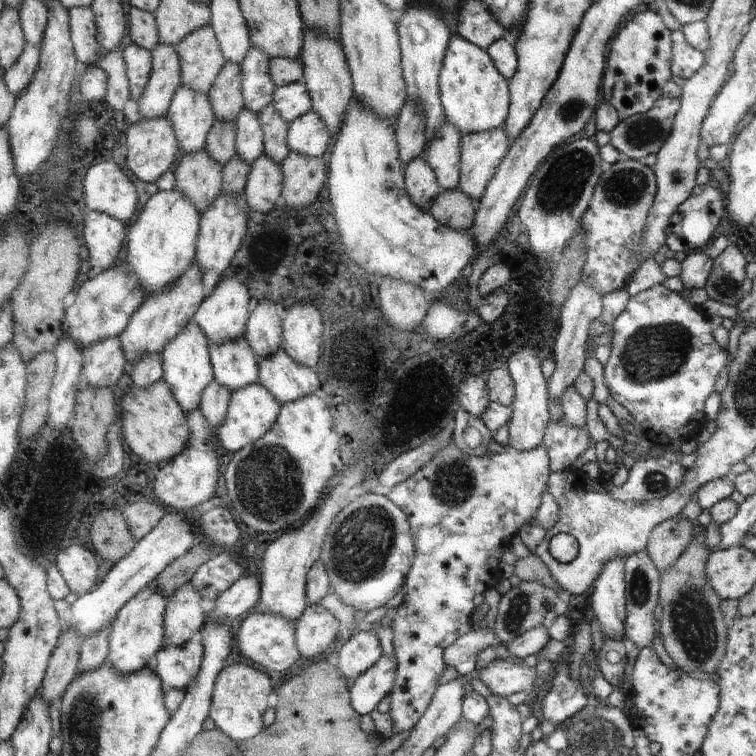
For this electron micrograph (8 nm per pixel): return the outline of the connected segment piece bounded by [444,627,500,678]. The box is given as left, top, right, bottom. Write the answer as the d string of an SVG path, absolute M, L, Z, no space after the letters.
M475 627L473 632L462 636L455 644L448 646L444 652L446 666L454 668L461 677L471 677L476 670L477 656L487 646L499 644L498 636L489 629L478 630Z

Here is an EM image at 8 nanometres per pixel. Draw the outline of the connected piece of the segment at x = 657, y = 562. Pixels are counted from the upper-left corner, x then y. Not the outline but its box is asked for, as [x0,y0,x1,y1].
[646,514,694,575]

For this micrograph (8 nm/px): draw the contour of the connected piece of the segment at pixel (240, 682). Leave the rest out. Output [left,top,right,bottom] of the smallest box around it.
[210,663,274,741]

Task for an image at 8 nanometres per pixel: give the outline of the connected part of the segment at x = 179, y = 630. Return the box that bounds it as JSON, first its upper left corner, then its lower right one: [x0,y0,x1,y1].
[165,583,207,646]

